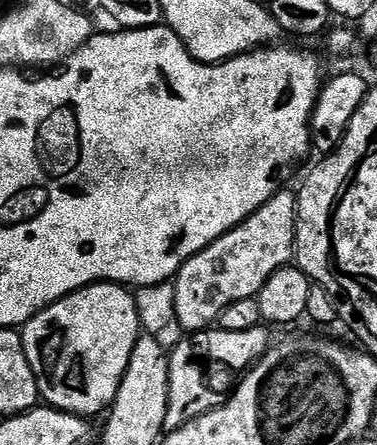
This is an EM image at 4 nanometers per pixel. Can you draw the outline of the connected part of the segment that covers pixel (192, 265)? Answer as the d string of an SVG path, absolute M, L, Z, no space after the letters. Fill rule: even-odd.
M280 189L272 199L261 209L257 209L241 225L234 227L229 233L225 233L217 241L210 243L204 251L198 251L189 261L183 263L183 267L174 277L175 286L175 323L183 326L184 332L201 331L210 328L218 320L221 312L233 301L245 301L254 299L259 290L273 277L273 273L280 267L286 267L292 262L295 254L295 200L296 196Z

